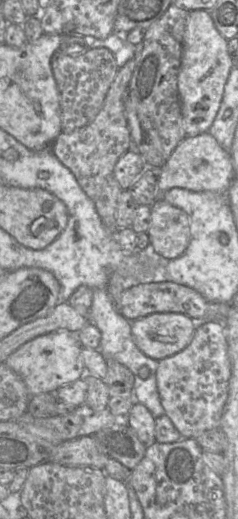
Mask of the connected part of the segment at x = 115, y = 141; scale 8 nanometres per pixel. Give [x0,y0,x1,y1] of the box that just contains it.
[51,42,142,201]

